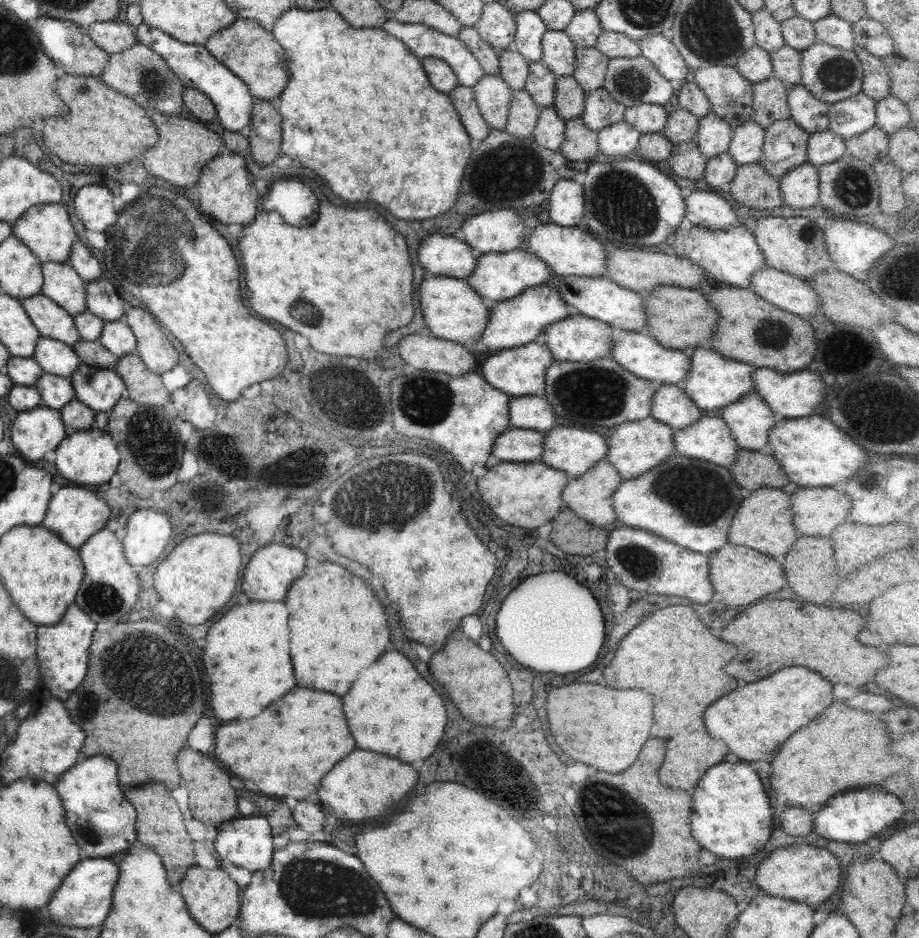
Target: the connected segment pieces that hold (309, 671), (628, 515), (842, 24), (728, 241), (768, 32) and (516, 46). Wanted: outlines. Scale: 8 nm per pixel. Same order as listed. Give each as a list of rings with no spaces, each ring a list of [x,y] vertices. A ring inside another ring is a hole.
[[[323,562],[313,568],[305,568],[303,574],[291,584],[285,606],[291,610],[291,616],[301,618],[319,618],[325,624],[325,638],[321,646],[315,648],[311,642],[291,636],[289,640],[289,656],[291,650],[297,650],[301,656],[305,654],[307,660],[295,662],[293,660],[293,674],[297,686],[329,692],[335,696],[343,696],[349,690],[349,682],[357,678],[357,672],[365,666],[373,664],[389,644],[389,630],[387,618],[379,600],[367,588],[363,580],[349,574],[337,564]],[[307,612],[307,614],[301,614]]]
[[[675,454],[653,469],[621,481],[613,492],[613,510],[623,526],[645,530],[687,550],[708,555],[727,543],[731,519],[748,493],[733,480],[729,469]]]
[[[831,14],[812,23],[816,42],[841,50],[853,50],[854,38],[850,23]]]
[[[736,224],[717,230],[697,226],[681,230],[677,227],[669,237],[668,252],[697,264],[713,284],[741,289],[750,289],[753,273],[766,266],[765,258],[755,242],[751,224]]]
[[[765,8],[751,14],[754,28],[754,46],[762,48],[766,53],[781,48],[784,45],[778,23]]]
[[[524,10],[516,15],[515,36],[512,49],[528,62],[537,62],[541,58],[541,37],[546,31],[544,22],[536,11]]]

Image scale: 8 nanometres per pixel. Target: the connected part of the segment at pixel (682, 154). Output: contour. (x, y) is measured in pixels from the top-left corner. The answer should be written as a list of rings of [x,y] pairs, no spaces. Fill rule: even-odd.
[[[694,140],[672,145],[671,153],[667,157],[667,166],[681,178],[689,180],[703,180],[704,168],[707,164]]]

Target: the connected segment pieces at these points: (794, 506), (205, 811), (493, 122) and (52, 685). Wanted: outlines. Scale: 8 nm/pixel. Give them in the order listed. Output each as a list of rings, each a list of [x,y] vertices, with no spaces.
[[[800,487],[790,496],[793,526],[800,536],[828,537],[851,508],[847,494],[832,487]]]
[[[181,750],[175,758],[181,785],[188,791],[188,805],[192,818],[203,824],[217,825],[229,819],[239,818],[235,790],[229,786],[229,776],[205,754],[197,754],[193,750]]]
[[[484,74],[472,86],[474,99],[483,120],[495,130],[503,130],[514,90],[497,75]]]
[[[69,606],[63,618],[55,626],[37,626],[37,664],[39,681],[51,696],[65,700],[79,686],[87,672],[87,650],[91,636],[95,632],[95,623],[77,608]]]

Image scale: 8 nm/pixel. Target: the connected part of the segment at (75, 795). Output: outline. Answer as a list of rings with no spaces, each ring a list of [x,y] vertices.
[[[90,756],[69,767],[57,780],[55,791],[60,798],[75,844],[85,852],[87,858],[109,858],[135,845],[136,813],[117,786],[115,764],[109,758]]]

